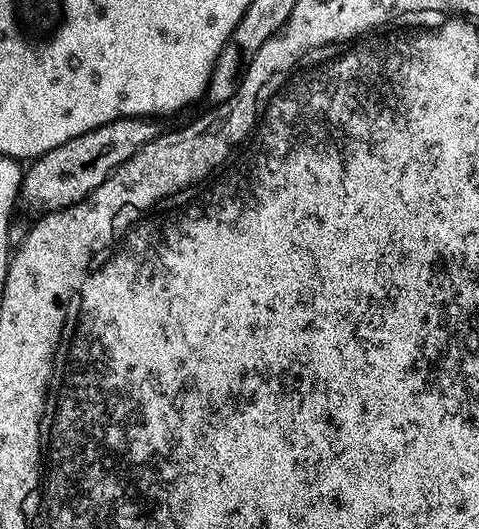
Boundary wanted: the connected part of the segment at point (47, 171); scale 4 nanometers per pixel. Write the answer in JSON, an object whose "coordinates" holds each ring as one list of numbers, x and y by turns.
{"coordinates":[[121,117,112,123,104,123,78,137,60,143,60,147,52,147,52,151,33,158,22,174,20,186,21,200,35,205,38,211,66,209,77,201,84,201,88,194,94,192,100,183,110,178,115,169,121,167,133,153,159,136,160,129,150,119]]}

